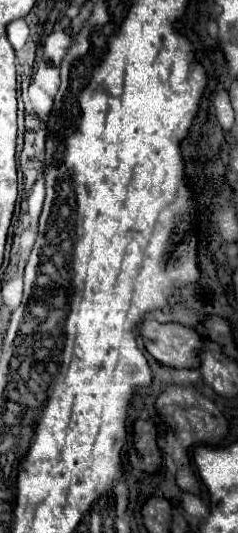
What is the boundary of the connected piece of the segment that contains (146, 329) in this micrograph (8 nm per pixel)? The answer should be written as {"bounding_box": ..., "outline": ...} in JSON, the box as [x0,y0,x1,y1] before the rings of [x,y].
{"bounding_box":[140,319,202,369],"outline":[[[144,319],[140,323],[140,335],[146,351],[162,365],[176,369],[198,367],[196,347],[202,347],[202,337],[180,323],[158,323]]]}

